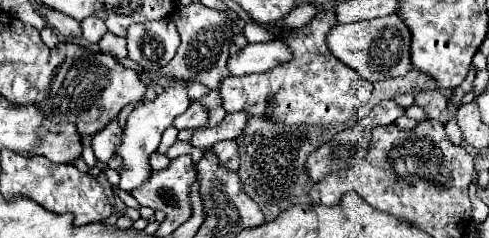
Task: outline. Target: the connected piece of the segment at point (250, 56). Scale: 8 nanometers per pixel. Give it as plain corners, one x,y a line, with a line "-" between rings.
270,40
260,44
248,44
240,54
228,58
228,70
234,76
250,74
250,72
266,72
284,64
290,58
290,48
282,44
282,40

